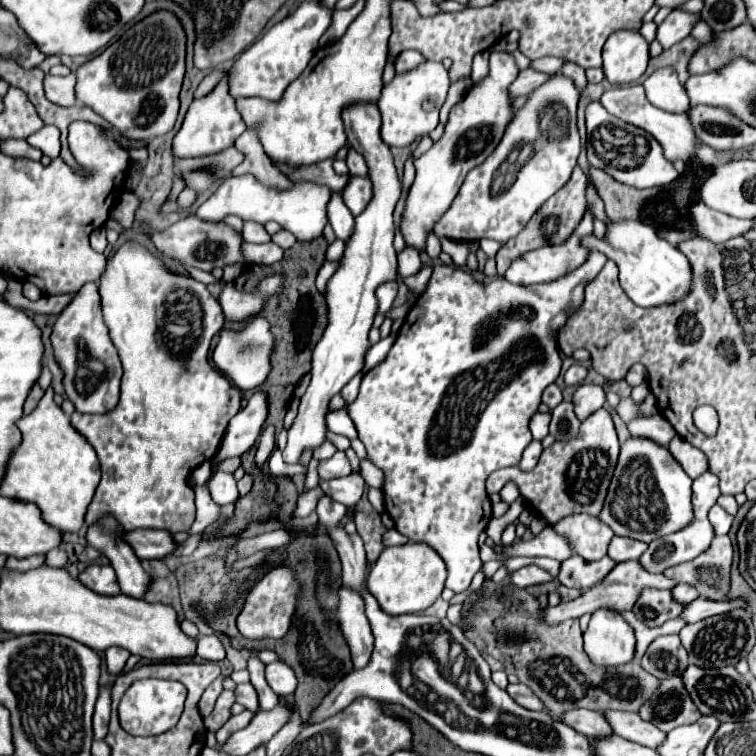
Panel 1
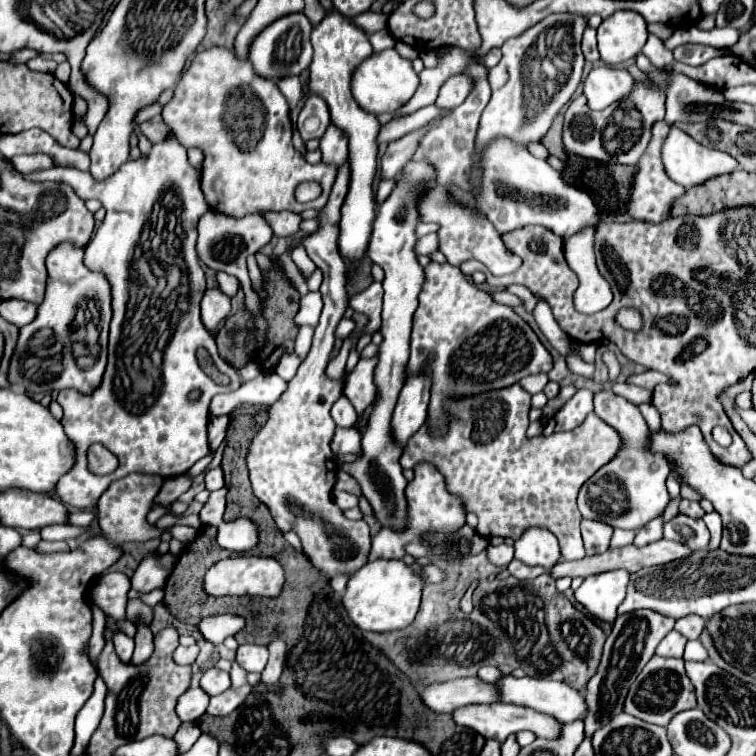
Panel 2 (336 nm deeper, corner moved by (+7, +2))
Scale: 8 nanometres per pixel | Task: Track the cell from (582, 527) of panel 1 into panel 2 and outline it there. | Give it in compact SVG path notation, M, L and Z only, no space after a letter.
M583 520L581 532L583 532L587 556L603 554L609 548L609 540L611 540L611 534L613 534L613 528L609 524L597 522L597 520Z

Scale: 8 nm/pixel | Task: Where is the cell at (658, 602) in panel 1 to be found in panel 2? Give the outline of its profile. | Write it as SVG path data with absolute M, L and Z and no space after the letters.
M635 610L629 614L621 614L615 620L613 630L605 642L599 672L587 684L585 698L587 698L589 714L585 718L585 736L591 738L595 730L605 726L615 714L623 712L623 700L627 696L631 682L637 678L641 668L647 664L647 660L651 660L655 648L671 630L673 630L673 618L657 614L653 610Z

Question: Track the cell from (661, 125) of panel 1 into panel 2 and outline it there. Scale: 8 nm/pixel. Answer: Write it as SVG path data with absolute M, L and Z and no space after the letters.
M609 66L593 68L583 84L583 94L587 96L591 110L605 110L605 106L627 98L633 92L635 80L627 72L611 72Z

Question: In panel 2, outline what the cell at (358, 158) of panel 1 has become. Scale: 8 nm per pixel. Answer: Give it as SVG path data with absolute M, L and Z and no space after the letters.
M305 90L305 106L299 114L299 122L297 122L297 128L299 128L299 134L301 138L307 142L309 138L323 138L325 134L325 128L329 128L331 124L331 118L329 118L329 108L327 104L319 98L319 96L313 96L309 94L309 90Z

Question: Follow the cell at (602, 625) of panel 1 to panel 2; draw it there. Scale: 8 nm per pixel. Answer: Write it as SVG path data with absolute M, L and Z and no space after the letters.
M611 570L589 576L575 590L575 600L593 618L613 624L617 618L617 608L625 598L627 582L629 582L627 570Z

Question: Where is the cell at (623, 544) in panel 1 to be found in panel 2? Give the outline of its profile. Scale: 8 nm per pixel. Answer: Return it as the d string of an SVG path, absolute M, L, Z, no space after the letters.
M655 518L653 522L649 522L647 526L643 526L637 532L633 544L635 546L647 546L649 542L655 542L655 540L661 540L661 538L663 538L663 520L661 518Z

